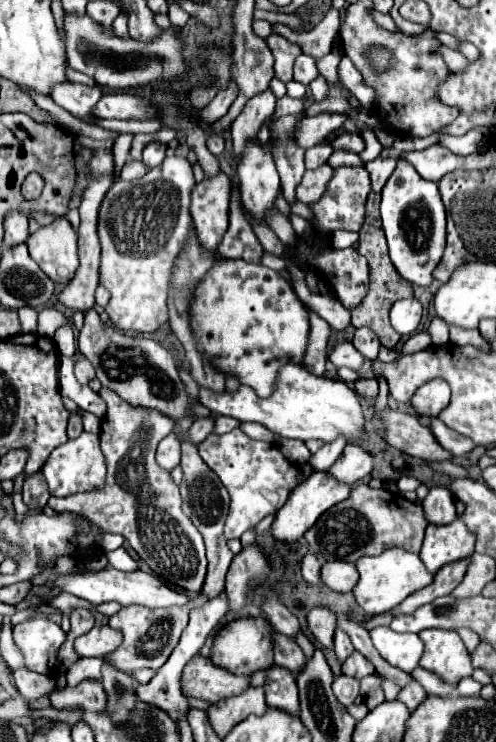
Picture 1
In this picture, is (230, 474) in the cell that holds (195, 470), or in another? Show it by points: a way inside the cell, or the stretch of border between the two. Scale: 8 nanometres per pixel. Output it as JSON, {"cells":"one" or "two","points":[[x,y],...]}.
{"cells":"two","points":[[198,445],[199,456],[219,476],[230,496],[229,511],[224,523],[224,535],[228,541]]}

